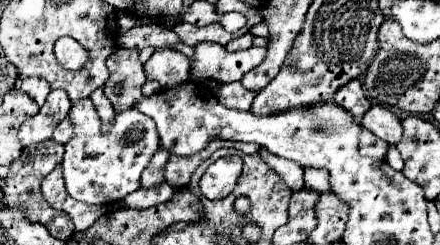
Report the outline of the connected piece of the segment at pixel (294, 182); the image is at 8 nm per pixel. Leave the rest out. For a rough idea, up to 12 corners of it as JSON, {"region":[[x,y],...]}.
{"region":[[261,149],[261,157],[291,191],[303,187],[303,167]]}

